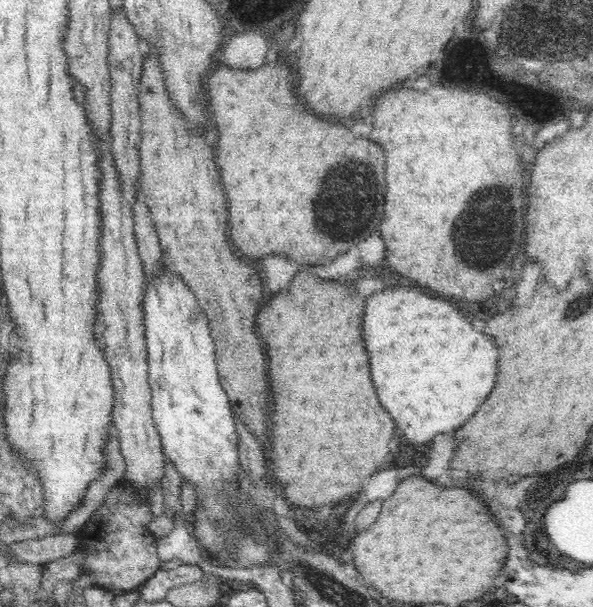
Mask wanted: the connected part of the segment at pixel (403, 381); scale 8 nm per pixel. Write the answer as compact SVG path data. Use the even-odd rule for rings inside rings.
M394 286L383 293L371 295L363 315L363 339L379 401L395 419L403 436L413 443L423 445L437 433L447 433L461 427L467 419L471 419L495 385L499 348L493 337L475 331L471 321L455 305L431 299L415 289L409 291L395 289Z

